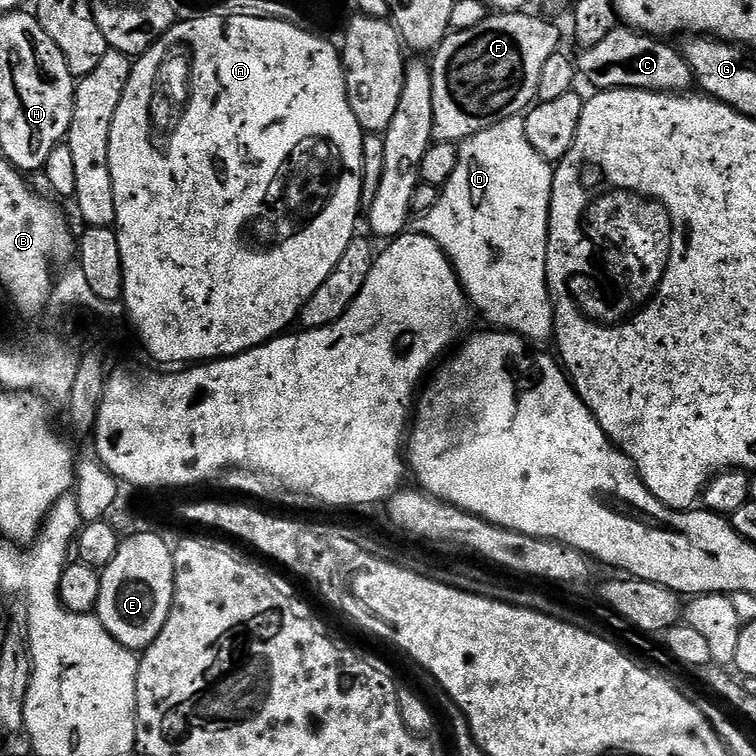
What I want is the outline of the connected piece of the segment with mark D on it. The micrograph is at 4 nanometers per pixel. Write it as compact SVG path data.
M520 116L506 118L459 145L458 166L450 182L439 189L433 208L419 217L419 231L443 250L473 309L488 316L493 329L514 332L529 342L551 341L556 323L546 278L546 250L553 165L530 146Z

